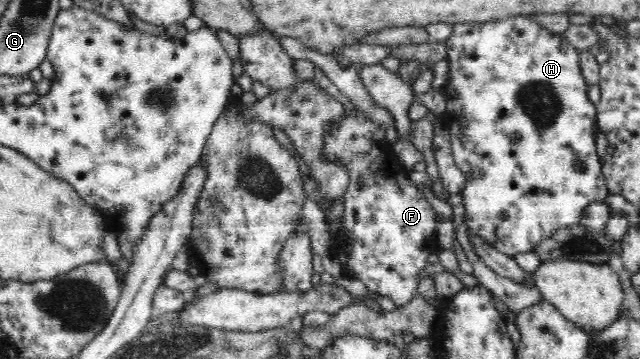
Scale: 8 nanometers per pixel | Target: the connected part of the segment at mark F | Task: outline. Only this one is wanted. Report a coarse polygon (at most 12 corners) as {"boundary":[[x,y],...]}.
{"boundary":[[362,111],[324,135],[344,166],[337,258],[387,306],[414,298],[439,215]]}

